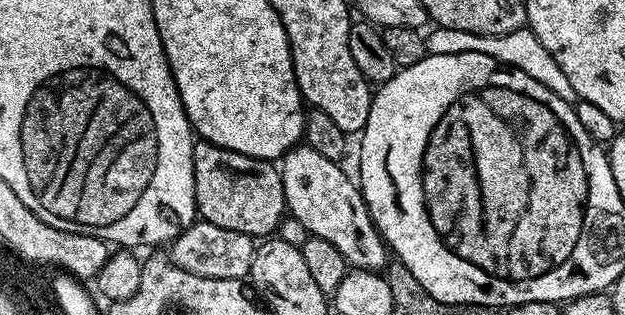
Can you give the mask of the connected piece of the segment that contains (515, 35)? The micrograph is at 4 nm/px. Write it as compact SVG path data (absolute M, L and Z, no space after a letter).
M527 26L515 30L511 34L499 34L498 36L467 34L463 30L447 30L438 27L434 27L432 31L433 33L428 33L424 37L426 50L430 56L463 54L464 52L487 54L498 60L504 67L523 70L523 74L535 78L535 82L539 86L547 86L547 90L551 90L552 96L558 96L563 102L576 105L578 101L575 86L571 86L567 74L563 74L563 70L559 70L559 62L555 62L555 58L551 58L551 54L547 54L547 46L543 46L543 42L539 42L539 38L535 38L535 34Z

